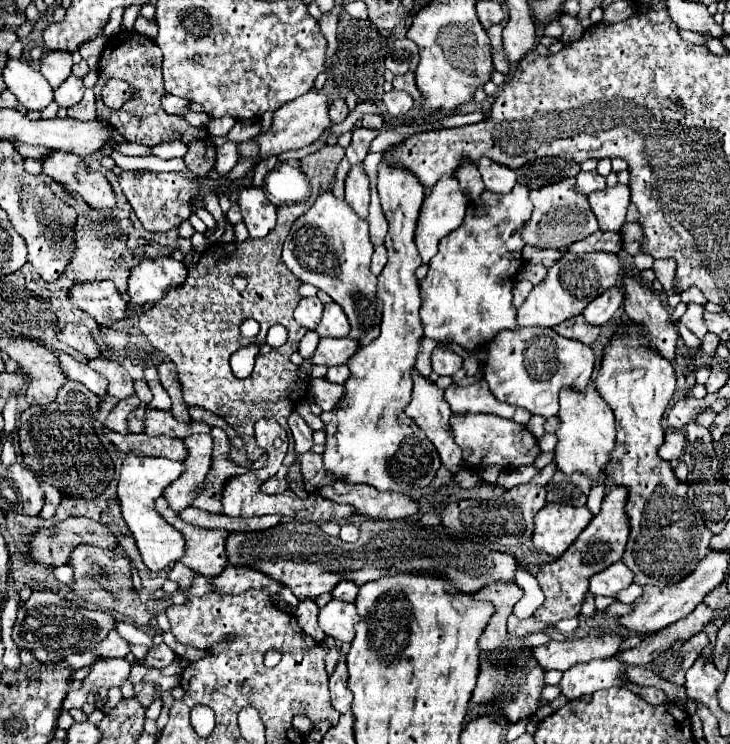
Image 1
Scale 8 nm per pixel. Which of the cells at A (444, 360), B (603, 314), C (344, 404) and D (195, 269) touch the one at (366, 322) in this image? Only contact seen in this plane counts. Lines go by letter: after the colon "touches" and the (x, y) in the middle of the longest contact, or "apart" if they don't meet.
A: apart
B: apart
C: touches (381, 313)
D: touches (288, 234)

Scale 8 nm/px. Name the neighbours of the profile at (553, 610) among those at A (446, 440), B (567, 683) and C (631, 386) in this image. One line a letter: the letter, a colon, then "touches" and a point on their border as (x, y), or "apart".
A: apart
B: apart
C: touches (626, 515)

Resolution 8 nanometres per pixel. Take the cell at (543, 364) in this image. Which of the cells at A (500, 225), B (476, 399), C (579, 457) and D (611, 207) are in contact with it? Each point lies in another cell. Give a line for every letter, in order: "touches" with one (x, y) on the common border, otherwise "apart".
A: touches (498, 333)
B: touches (505, 401)
C: touches (570, 389)
D: apart

